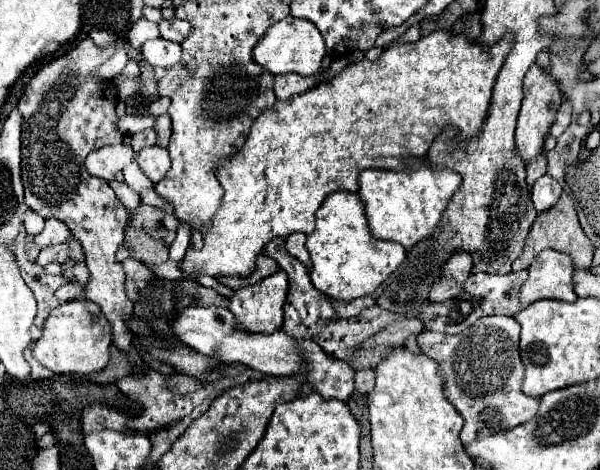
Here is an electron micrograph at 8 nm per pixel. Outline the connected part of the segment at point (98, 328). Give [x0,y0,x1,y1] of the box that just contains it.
[33,300,111,374]

